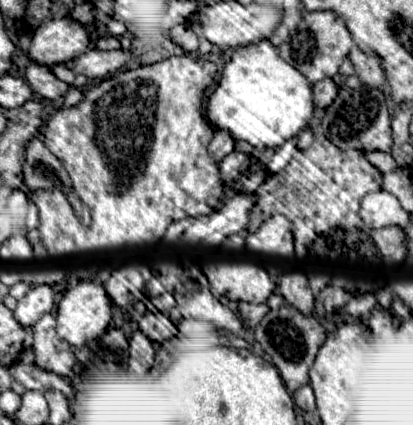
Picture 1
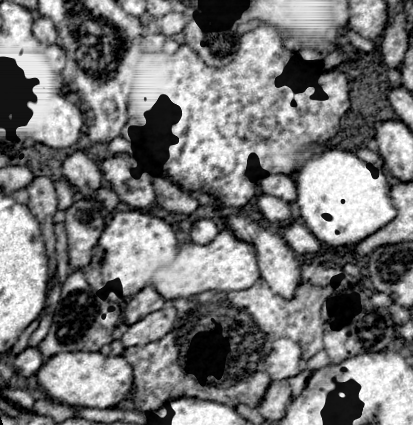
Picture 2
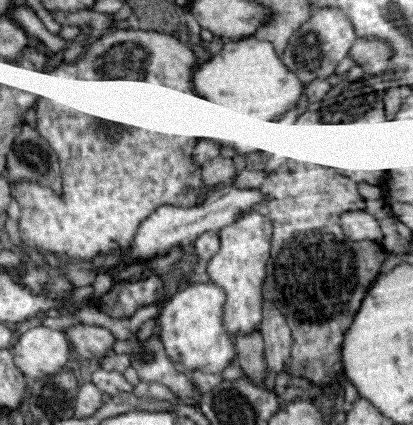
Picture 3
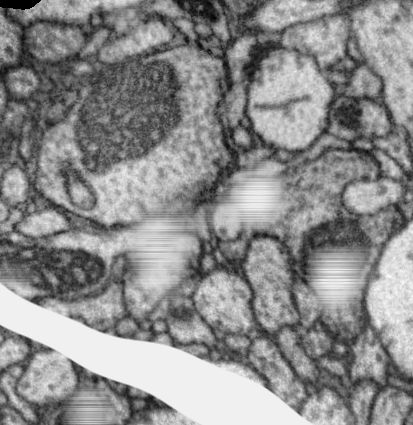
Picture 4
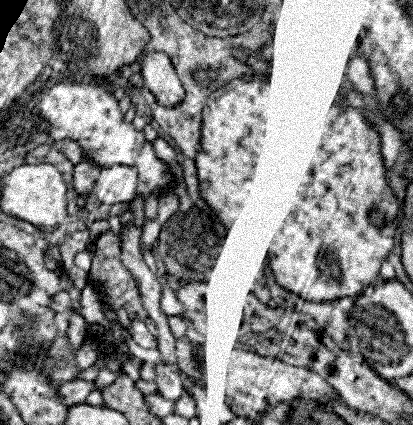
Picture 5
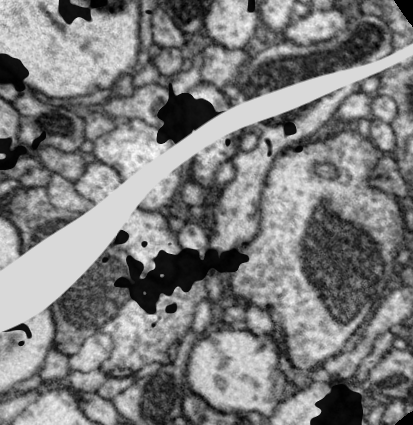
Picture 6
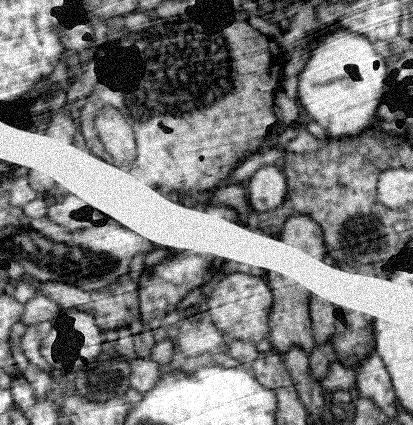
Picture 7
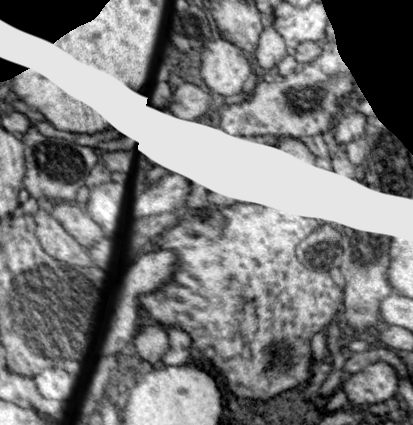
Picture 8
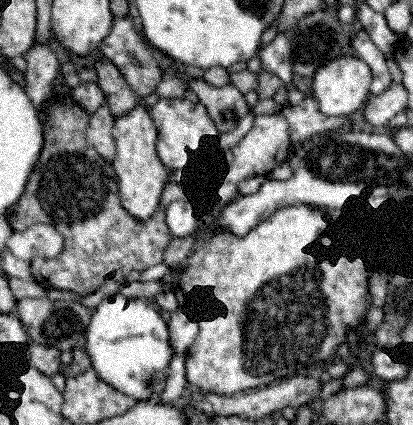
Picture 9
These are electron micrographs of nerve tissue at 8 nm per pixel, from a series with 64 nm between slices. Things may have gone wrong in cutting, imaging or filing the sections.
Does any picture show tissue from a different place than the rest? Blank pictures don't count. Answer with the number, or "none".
5

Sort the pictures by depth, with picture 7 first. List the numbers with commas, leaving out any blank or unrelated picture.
7, 4, 9, 6, 1, 3, 8, 2

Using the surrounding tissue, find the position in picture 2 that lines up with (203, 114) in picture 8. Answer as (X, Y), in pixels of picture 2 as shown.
(96, 156)

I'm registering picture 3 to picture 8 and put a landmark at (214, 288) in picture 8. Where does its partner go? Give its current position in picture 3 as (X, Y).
(140, 198)

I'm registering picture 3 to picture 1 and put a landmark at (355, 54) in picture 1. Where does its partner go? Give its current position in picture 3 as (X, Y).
(356, 49)

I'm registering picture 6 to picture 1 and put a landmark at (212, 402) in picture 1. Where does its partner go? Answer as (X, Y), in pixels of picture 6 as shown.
(82, 35)

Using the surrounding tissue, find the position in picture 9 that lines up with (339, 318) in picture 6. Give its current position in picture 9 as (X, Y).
(252, 367)

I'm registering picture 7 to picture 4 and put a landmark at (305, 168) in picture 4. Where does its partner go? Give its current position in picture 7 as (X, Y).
(347, 146)

